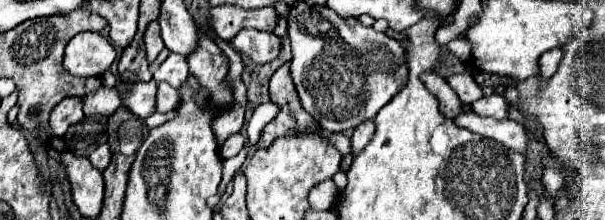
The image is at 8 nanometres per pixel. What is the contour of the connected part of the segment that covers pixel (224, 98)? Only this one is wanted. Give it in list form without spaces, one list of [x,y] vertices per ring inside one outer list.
[[[198,30],[198,46],[194,54],[188,54],[188,66],[190,74],[194,74],[212,92],[214,96],[212,102],[220,110],[228,110],[232,106],[232,90],[226,84],[228,58],[216,46],[216,42],[210,40],[200,30]]]

